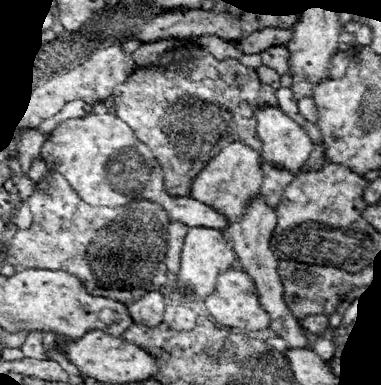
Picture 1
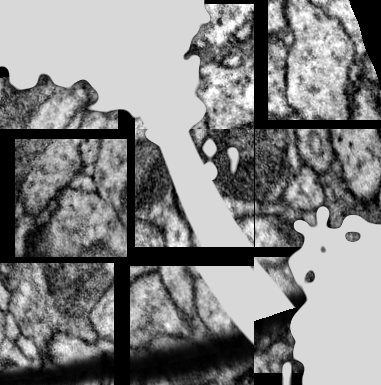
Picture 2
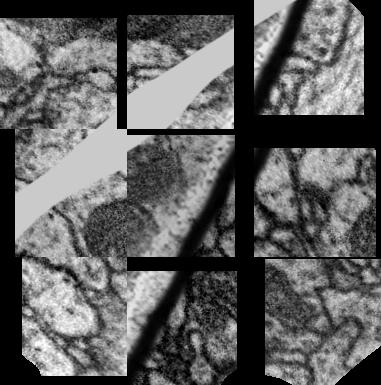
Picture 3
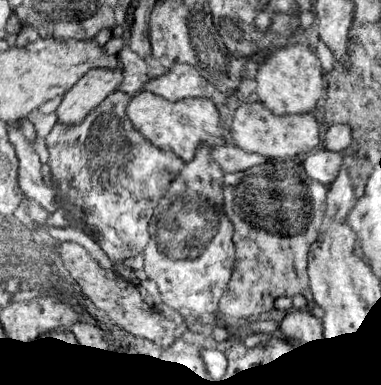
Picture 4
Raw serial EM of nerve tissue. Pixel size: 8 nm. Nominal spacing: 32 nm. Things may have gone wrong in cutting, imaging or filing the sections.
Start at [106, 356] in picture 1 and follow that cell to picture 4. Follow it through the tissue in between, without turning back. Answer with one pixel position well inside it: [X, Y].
[377, 215]

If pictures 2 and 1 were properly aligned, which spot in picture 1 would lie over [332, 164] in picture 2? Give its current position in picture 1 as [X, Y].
[123, 333]

